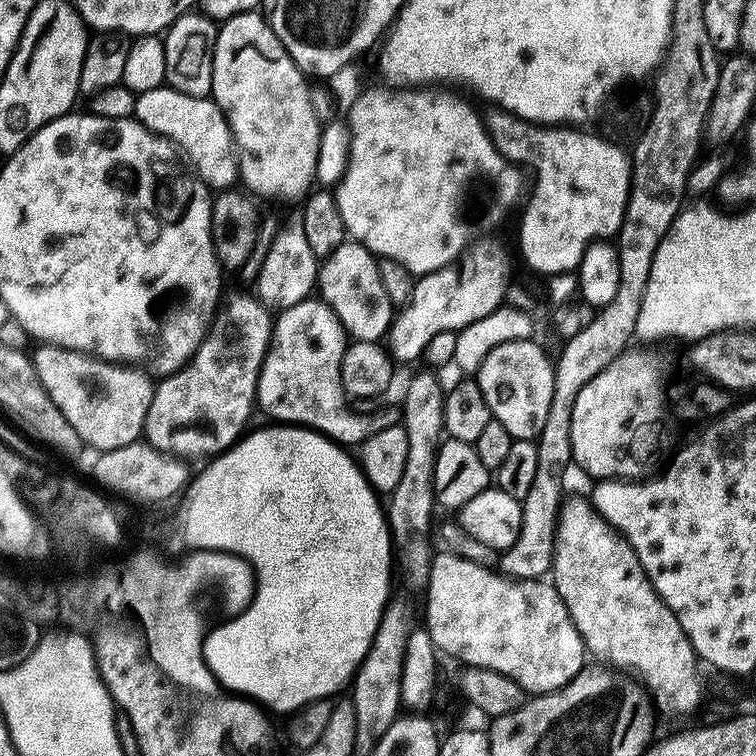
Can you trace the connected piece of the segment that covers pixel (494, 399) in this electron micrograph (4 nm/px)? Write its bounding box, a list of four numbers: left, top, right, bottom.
[478,338,554,441]

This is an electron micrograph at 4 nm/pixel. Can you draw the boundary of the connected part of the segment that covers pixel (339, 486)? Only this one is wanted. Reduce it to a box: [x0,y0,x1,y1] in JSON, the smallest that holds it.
[188,426,394,714]

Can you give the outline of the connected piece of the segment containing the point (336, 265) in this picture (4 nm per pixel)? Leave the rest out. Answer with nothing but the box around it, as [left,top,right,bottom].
[318,238,394,342]

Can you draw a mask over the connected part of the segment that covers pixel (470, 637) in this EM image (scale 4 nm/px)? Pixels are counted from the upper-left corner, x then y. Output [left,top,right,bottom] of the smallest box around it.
[426,555,586,694]

